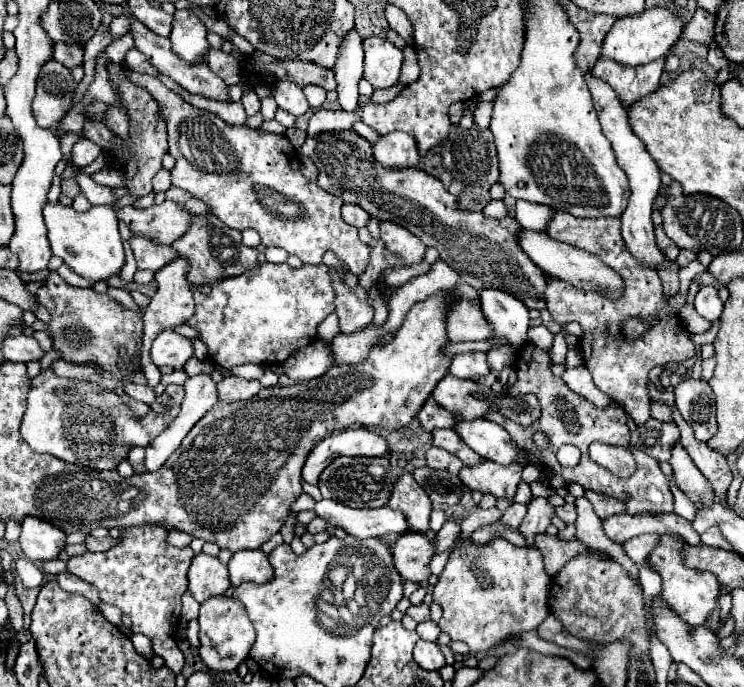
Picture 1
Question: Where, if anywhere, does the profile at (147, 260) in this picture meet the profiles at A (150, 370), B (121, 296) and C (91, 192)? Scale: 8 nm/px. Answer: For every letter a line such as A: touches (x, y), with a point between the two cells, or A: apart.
A: touches (167, 264)
B: apart
C: apart

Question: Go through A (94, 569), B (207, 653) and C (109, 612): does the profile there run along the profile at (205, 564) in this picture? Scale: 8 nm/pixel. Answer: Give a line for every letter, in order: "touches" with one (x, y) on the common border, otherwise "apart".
A: touches (187, 573)
B: touches (210, 598)
C: apart

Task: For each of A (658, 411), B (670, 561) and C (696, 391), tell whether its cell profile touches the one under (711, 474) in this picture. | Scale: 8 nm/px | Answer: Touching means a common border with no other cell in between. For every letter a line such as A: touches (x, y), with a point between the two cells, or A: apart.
A: touches (671, 413)
B: apart
C: touches (689, 424)

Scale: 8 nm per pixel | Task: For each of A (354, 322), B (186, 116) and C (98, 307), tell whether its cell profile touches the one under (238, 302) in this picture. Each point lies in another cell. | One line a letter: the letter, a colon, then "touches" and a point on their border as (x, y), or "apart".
A: touches (332, 289)
B: touches (312, 264)
C: apart

